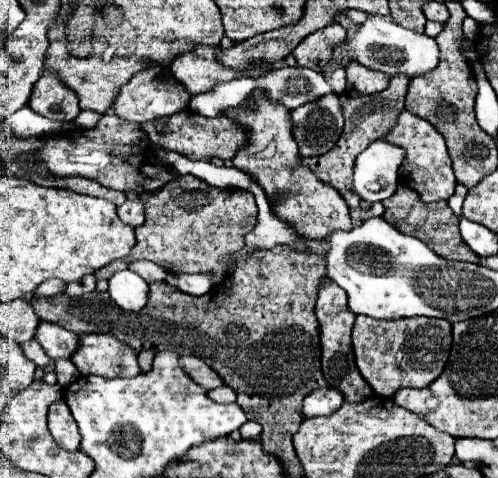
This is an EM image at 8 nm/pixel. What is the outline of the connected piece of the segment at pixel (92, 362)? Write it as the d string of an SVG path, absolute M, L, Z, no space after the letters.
M80 334L78 348L70 360L82 376L134 378L140 374L136 350L110 334Z

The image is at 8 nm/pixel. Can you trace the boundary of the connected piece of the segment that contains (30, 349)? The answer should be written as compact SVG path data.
M30 340L30 342L24 342L24 344L20 344L22 346L22 350L24 350L24 354L36 364L36 366L46 366L48 362L50 362L50 358L48 358L48 354L42 350L42 346L36 342L36 340Z

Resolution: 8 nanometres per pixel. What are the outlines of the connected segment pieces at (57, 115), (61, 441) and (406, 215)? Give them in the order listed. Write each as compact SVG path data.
M52 72L42 74L42 78L34 84L28 106L52 120L74 120L80 114L78 96Z
M64 400L54 402L49 407L47 425L50 434L54 436L54 440L60 448L70 450L70 452L80 450L80 432L78 432L76 420Z
M398 186L396 194L388 200L384 200L386 212L384 212L384 220L390 222L392 226L398 226L400 232L416 236L418 240L426 242L436 254L440 254L446 260L462 260L462 262L480 262L480 256L472 254L472 250L466 246L466 242L460 236L458 230L458 222L460 218L452 212L452 208L448 206L448 202L440 200L440 202L432 202L432 204L424 204L420 200L420 196L408 188L408 186Z

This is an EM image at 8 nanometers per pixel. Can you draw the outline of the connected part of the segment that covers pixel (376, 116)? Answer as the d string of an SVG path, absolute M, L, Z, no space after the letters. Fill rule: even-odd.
M392 76L392 84L386 92L372 94L372 96L340 96L342 100L342 110L344 110L344 132L336 146L324 154L324 178L332 178L332 188L336 188L340 194L344 194L344 200L350 204L350 208L360 208L360 198L350 190L350 178L352 178L352 168L356 162L356 156L368 148L374 140L384 138L392 126L396 124L396 118L404 110L404 98L408 90L408 78L404 76Z

